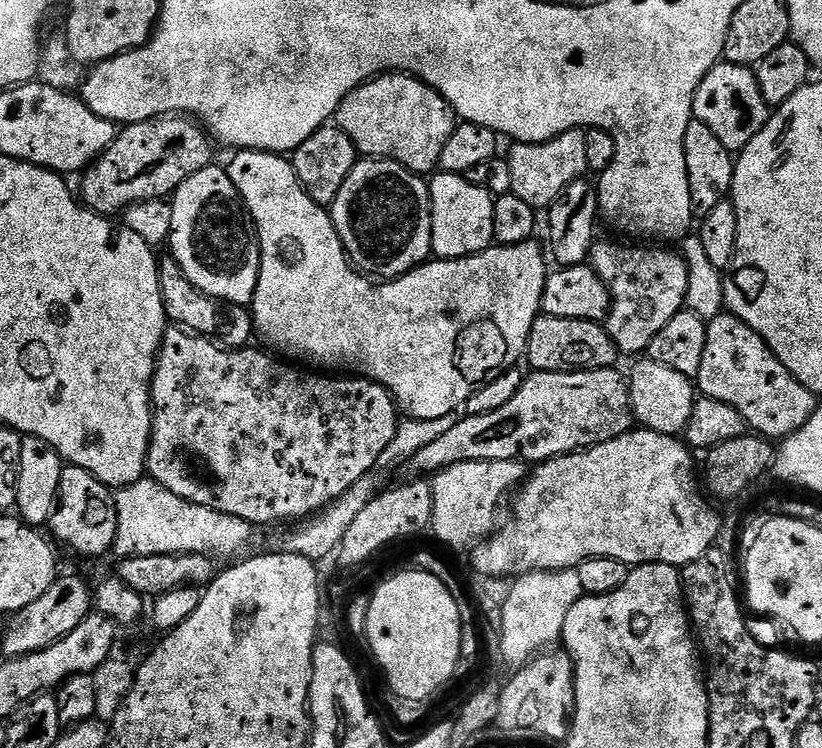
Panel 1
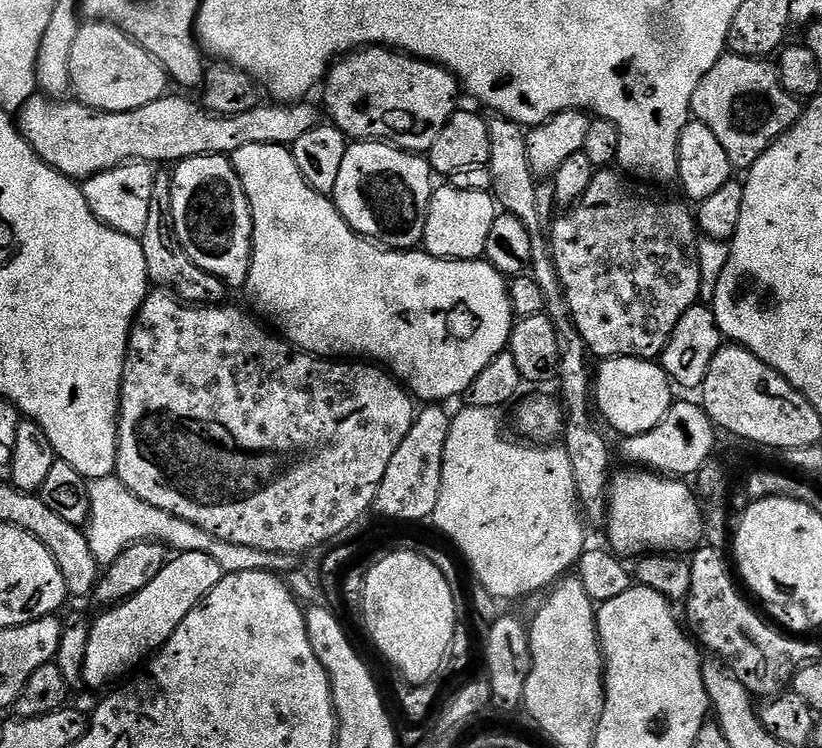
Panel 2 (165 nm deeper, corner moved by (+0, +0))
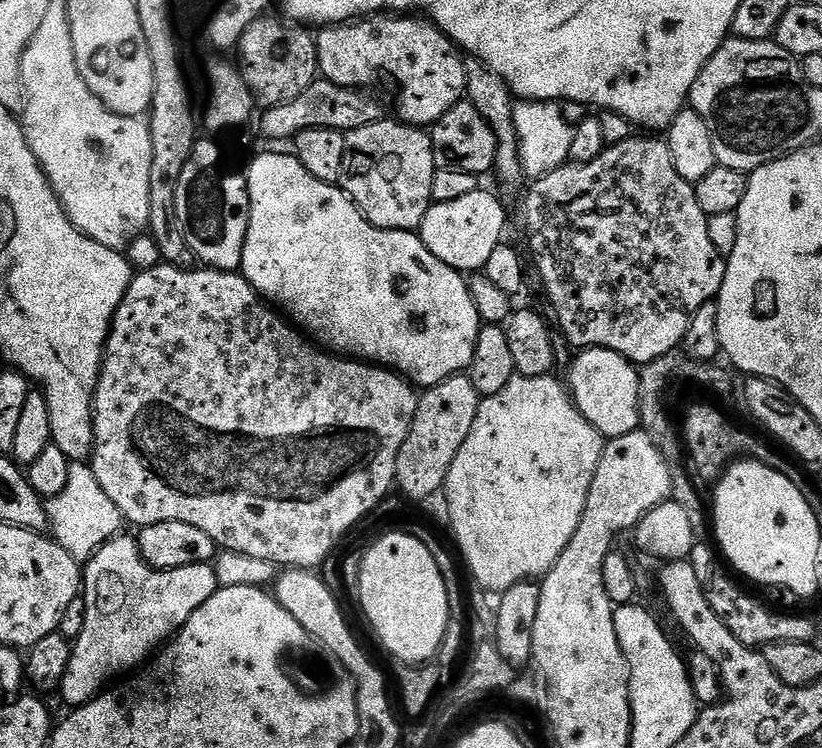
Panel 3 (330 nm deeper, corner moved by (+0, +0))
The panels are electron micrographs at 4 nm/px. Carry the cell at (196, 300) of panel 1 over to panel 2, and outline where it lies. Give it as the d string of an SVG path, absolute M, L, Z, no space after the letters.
M157 171L155 173L155 184L152 187L150 200L150 218L146 222L146 230L138 237L138 239L142 246L142 254L146 254L146 270L148 271L149 281L151 281L157 289L172 293L176 299L183 300L185 304L194 304L197 306L220 306L227 301L224 299L230 295L228 285L223 284L214 274L202 270L202 266L195 264L190 258L190 254L186 254L182 242L178 242L178 230L174 226L172 178L169 171Z

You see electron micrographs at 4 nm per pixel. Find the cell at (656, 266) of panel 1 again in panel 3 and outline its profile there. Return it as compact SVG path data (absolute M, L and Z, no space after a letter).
M633 134L626 142L607 145L602 155L590 162L568 162L540 179L533 179L530 184L532 189L524 200L524 236L528 239L529 252L527 255L530 257L531 267L533 264L540 275L540 284L548 295L548 304L552 307L565 338L569 340L567 343L576 350L609 348L637 366L648 364L683 345L684 335L698 306L711 304L719 296L728 265L727 259L710 238L708 216L702 206L698 206L695 187L686 182L686 178L682 178L678 170L674 170L674 158L670 158L667 139L651 140L648 136L651 135Z

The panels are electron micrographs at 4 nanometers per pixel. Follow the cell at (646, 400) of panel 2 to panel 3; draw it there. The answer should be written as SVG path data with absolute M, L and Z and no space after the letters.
M586 348L577 351L568 366L566 387L576 403L576 409L586 418L586 422L590 422L590 426L594 426L594 430L613 440L641 427L640 373L637 365L609 348Z

